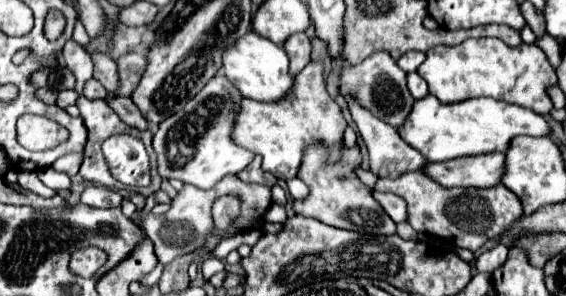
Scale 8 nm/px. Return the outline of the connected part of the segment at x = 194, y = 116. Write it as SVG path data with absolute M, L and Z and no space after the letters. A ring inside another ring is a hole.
M214 76L178 114L160 122L158 132L154 134L154 152L160 176L178 178L198 188L212 188L226 174L244 170L252 162L254 154L230 140L232 120L240 100L240 92L232 88L224 76Z

